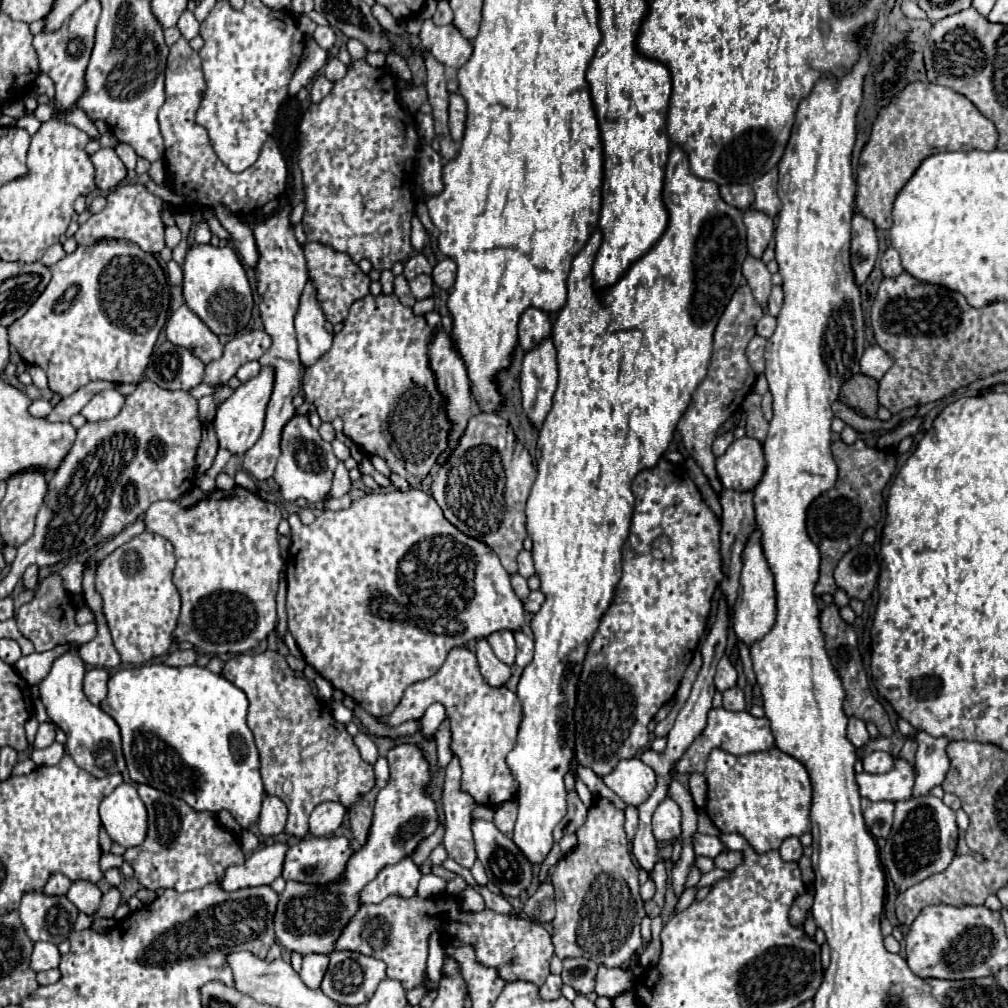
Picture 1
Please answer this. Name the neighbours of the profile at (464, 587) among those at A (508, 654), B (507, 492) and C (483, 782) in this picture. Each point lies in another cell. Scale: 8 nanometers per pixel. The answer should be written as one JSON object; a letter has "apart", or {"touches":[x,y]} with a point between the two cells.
{"A":{"touches":[498,630]},"B":{"touches":[470,535]},"C":{"touches":[419,681]}}

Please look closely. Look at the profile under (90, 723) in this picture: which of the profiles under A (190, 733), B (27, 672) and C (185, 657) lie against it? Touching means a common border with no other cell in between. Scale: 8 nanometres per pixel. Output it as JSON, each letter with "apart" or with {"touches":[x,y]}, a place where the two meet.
{"A":{"touches":[119,732]},"B":{"touches":[51,665]},"C":"apart"}

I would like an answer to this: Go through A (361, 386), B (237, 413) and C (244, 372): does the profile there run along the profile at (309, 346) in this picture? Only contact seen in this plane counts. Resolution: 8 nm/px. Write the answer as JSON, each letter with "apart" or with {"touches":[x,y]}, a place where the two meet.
{"A":{"touches":[323,353]},"B":"apart","C":"apart"}

